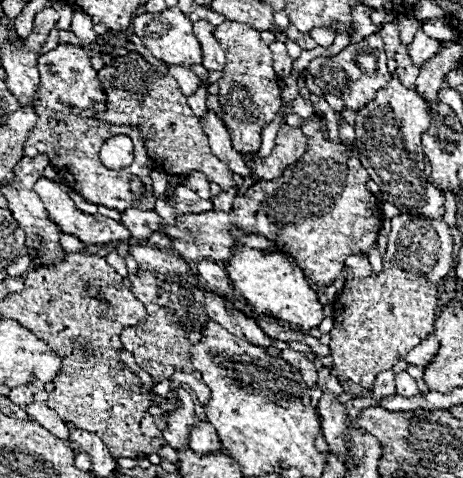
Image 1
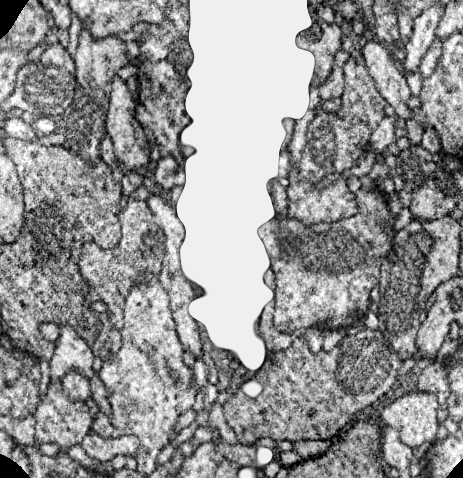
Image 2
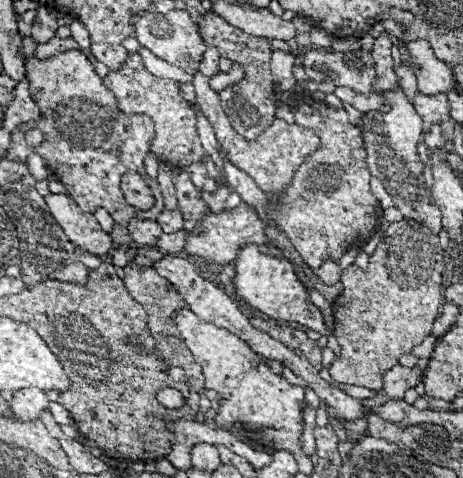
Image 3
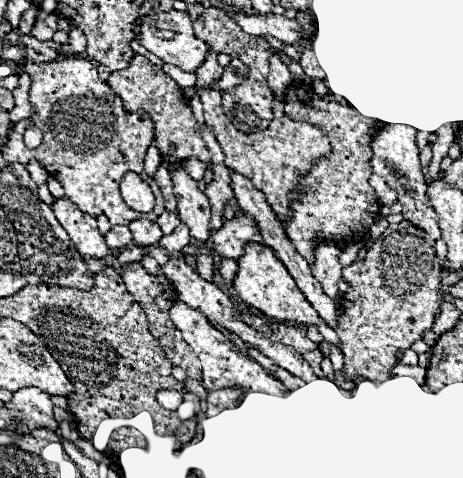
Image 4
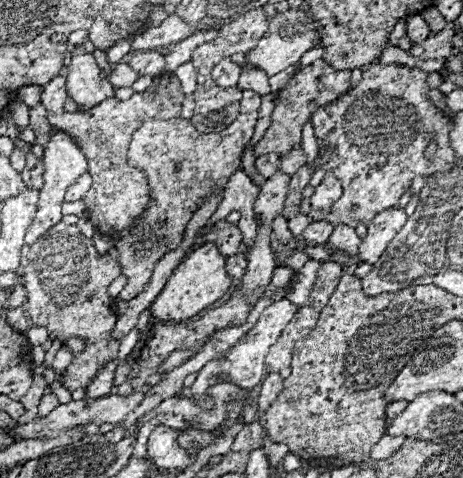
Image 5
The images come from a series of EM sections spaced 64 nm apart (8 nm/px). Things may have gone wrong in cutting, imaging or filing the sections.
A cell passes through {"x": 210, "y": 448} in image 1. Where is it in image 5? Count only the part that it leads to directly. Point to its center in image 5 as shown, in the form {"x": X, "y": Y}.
{"x": 256, "y": 471}

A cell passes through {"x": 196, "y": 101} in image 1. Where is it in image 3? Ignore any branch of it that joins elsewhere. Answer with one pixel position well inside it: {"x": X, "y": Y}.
{"x": 207, "y": 135}

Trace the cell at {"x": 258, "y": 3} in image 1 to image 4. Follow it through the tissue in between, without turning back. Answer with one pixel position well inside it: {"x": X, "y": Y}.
{"x": 287, "y": 30}

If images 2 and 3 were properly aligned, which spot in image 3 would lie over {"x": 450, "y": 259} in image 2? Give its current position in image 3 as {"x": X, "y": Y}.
{"x": 413, "y": 115}

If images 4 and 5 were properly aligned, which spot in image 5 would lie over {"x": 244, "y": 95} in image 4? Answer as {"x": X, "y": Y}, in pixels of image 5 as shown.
{"x": 218, "y": 95}

